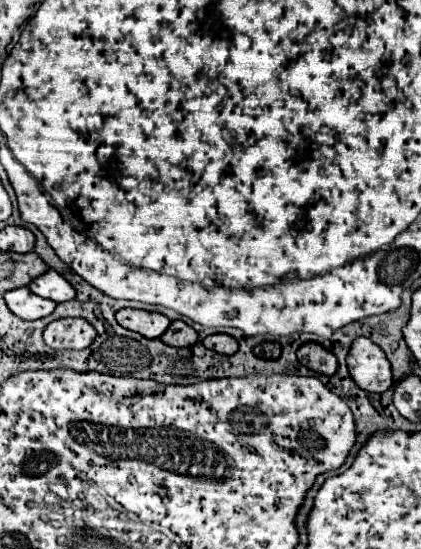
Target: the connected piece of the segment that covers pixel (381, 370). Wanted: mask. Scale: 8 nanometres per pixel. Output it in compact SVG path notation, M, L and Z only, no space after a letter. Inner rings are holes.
M357 338L347 354L347 366L353 382L365 392L385 392L391 388L391 366L369 338Z

